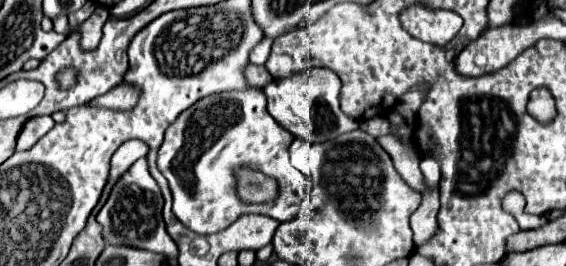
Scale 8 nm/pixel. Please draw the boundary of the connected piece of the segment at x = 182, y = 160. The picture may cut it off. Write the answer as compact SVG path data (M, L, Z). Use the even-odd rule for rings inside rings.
M262 89L216 93L216 97L196 101L192 109L186 109L168 127L158 153L158 167L170 183L174 197L172 211L178 221L200 235L212 235L226 229L246 213L266 215L276 221L294 219L302 199L306 197L306 177L290 165L288 147L292 141L288 141L288 137L292 135L266 111ZM240 165L248 165L276 177L280 185L278 197L262 205L242 203L236 195L234 179L234 169Z

